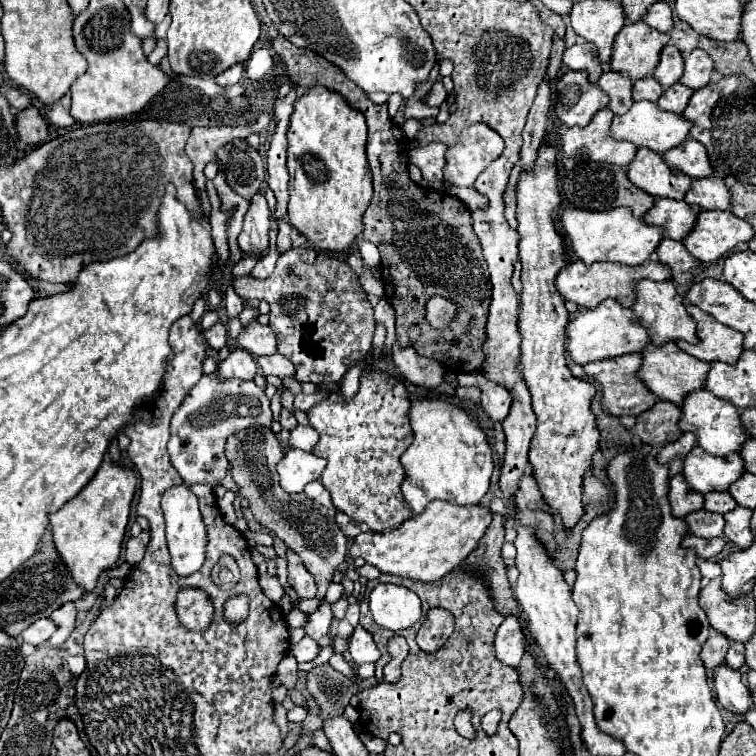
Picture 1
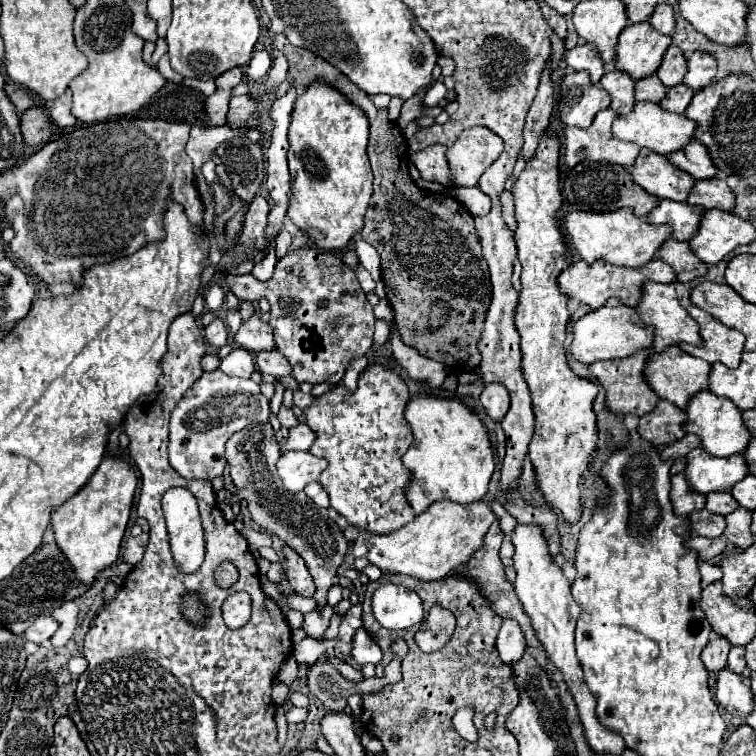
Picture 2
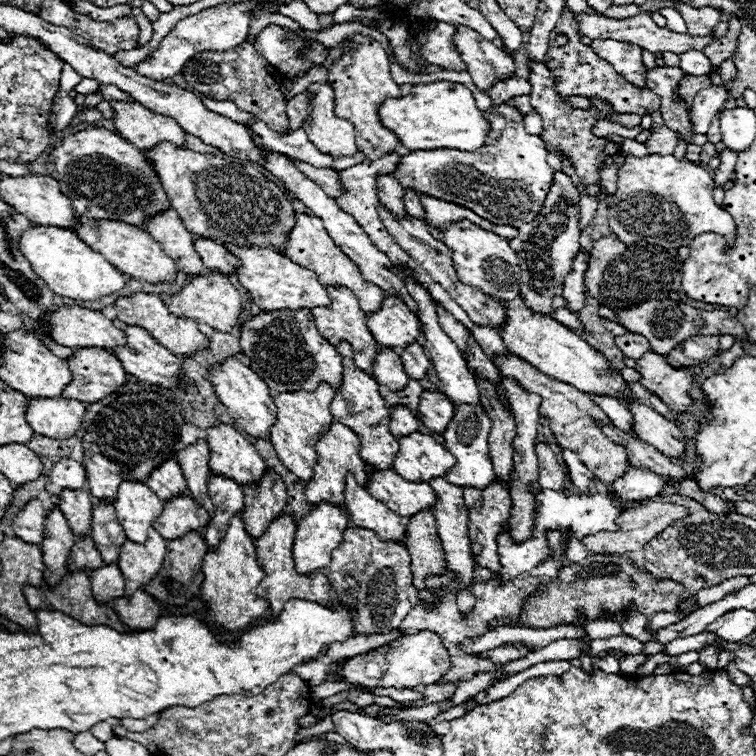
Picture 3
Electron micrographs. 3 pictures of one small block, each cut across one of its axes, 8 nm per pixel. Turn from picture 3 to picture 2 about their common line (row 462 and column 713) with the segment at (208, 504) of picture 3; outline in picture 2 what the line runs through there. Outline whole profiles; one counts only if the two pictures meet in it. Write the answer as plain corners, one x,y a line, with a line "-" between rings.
720,178
712,180
698,180
694,184
694,190
688,196
688,204
702,206
706,210
720,208
726,212
734,210
734,192
728,188
728,184

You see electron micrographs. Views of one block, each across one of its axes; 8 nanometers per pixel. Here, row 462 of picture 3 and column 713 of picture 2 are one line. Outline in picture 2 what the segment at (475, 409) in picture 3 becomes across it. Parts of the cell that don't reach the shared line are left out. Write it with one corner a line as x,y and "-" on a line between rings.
702,446
688,454
686,470
688,484
700,494
730,492
734,484
750,474
742,454
730,458
718,458
708,454

